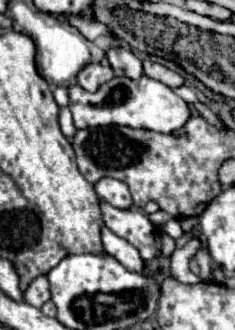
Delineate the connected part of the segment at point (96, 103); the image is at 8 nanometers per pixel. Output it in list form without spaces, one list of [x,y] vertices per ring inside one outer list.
[[[141,76],[139,80],[131,78],[113,78],[103,84],[97,92],[87,92],[83,88],[69,86],[69,110],[73,114],[73,124],[77,130],[91,126],[129,126],[129,128],[145,128],[153,132],[171,134],[191,118],[189,104],[173,94],[173,90],[157,80]]]

